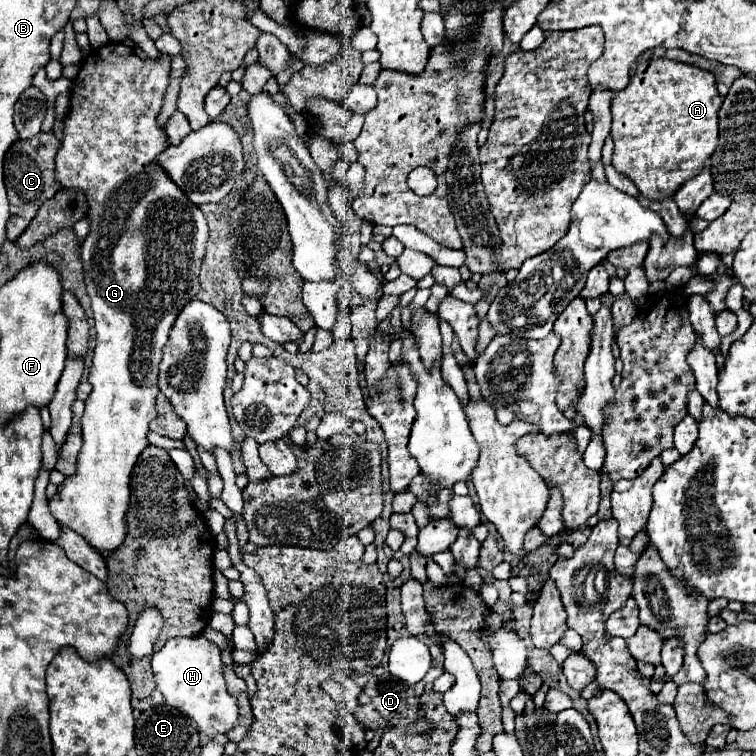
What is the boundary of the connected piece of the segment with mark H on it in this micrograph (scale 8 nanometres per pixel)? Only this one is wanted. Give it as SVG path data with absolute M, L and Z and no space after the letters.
M202 634L190 638L172 638L152 656L156 686L164 694L166 702L188 714L198 724L198 730L208 738L214 738L218 732L228 732L238 722L236 698L226 692L222 666L220 648L208 642Z

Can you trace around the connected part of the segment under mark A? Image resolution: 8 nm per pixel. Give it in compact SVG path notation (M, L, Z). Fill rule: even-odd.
M668 58L640 60L630 84L616 92L612 98L612 140L614 160L612 166L628 176L640 194L648 200L662 200L672 196L688 178L696 176L710 160L718 144L718 110L722 96L716 90L716 78L712 72L682 64Z

